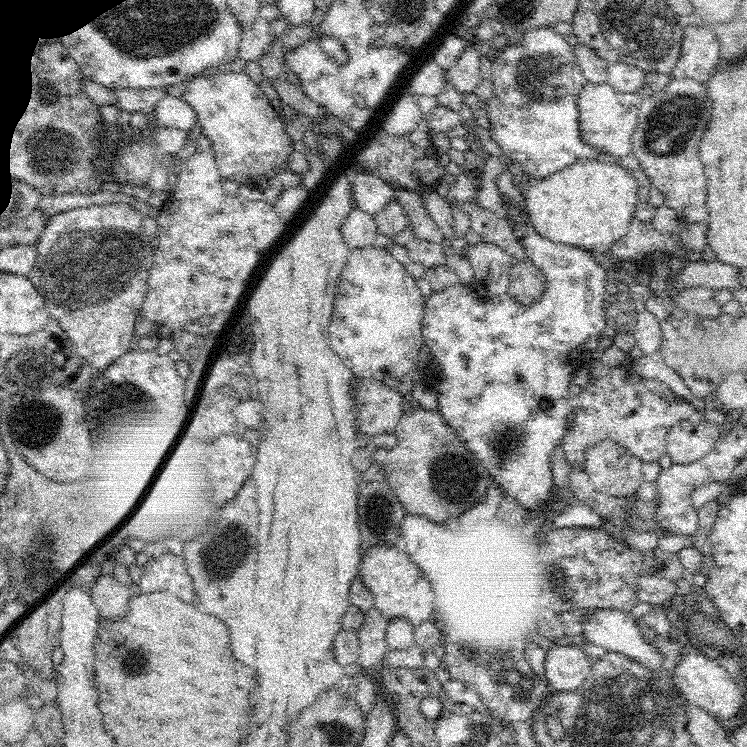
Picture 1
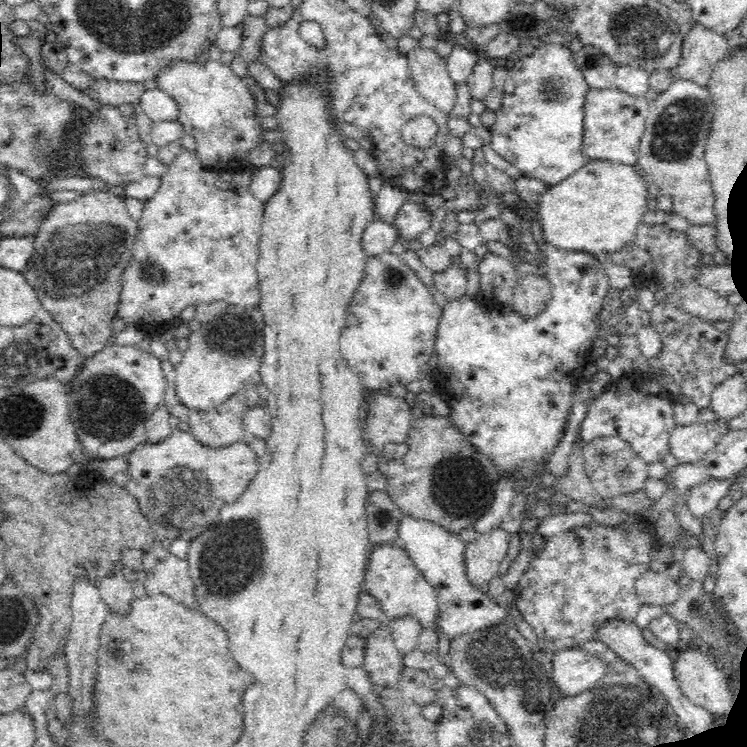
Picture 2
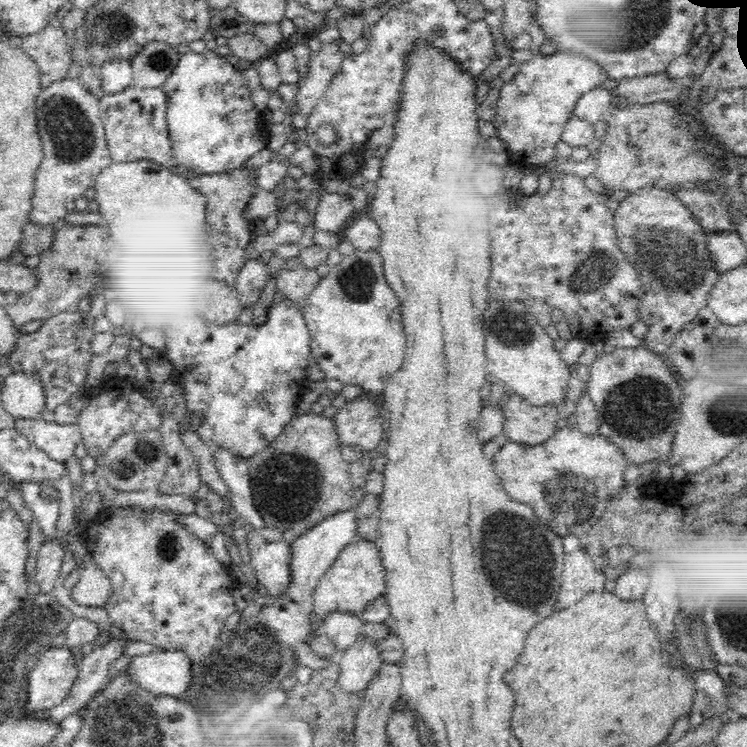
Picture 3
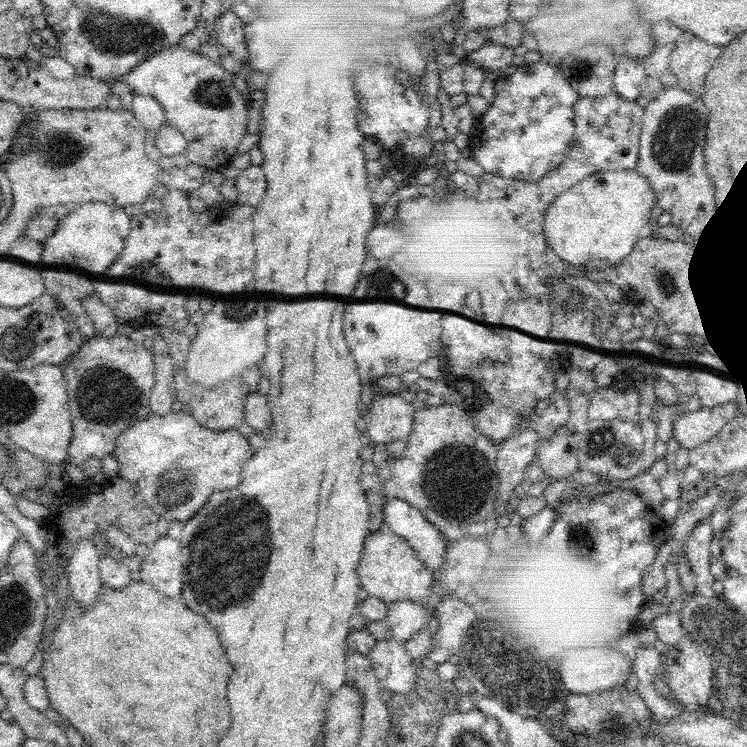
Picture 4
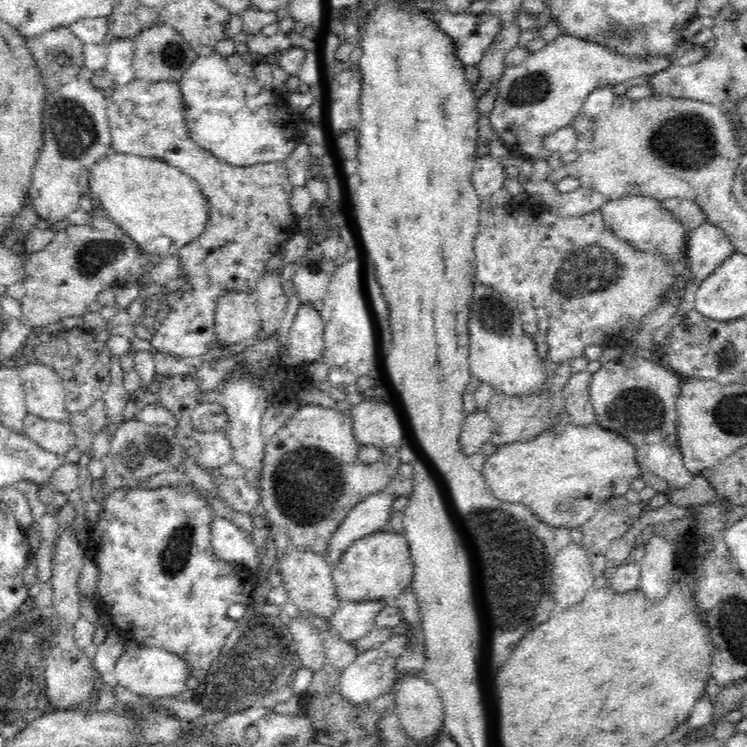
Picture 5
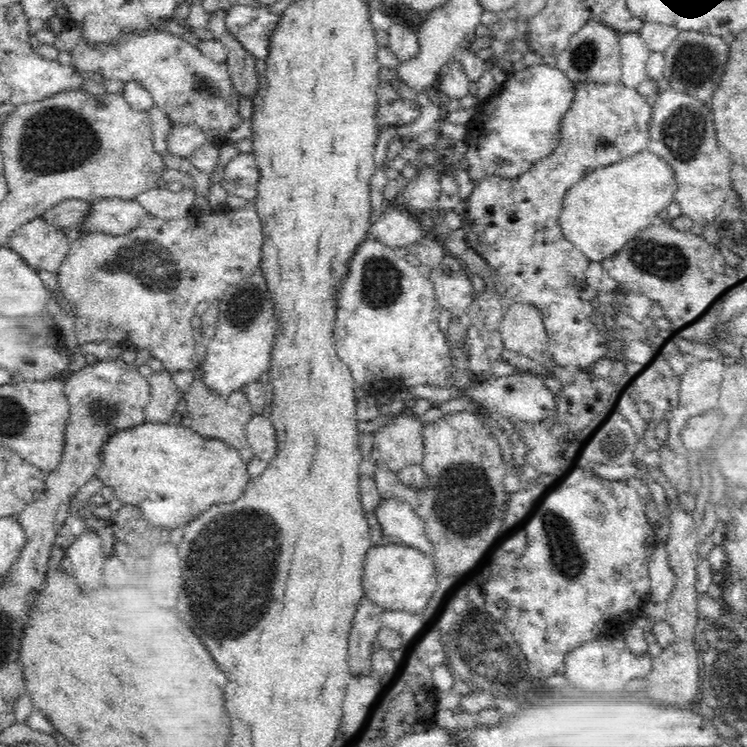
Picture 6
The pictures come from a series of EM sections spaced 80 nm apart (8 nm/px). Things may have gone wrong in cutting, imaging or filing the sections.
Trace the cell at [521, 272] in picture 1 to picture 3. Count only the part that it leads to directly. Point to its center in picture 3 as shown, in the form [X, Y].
[215, 301]

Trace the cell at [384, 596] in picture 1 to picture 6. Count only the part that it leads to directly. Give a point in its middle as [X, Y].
[395, 578]

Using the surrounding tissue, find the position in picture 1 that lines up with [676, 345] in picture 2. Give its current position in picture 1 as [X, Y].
[671, 342]

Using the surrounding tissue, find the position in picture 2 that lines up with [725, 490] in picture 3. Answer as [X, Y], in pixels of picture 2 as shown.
[21, 490]

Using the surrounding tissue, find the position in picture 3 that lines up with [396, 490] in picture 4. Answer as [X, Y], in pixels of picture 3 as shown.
[351, 497]

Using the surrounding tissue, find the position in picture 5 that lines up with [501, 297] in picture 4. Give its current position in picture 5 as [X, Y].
[257, 284]

